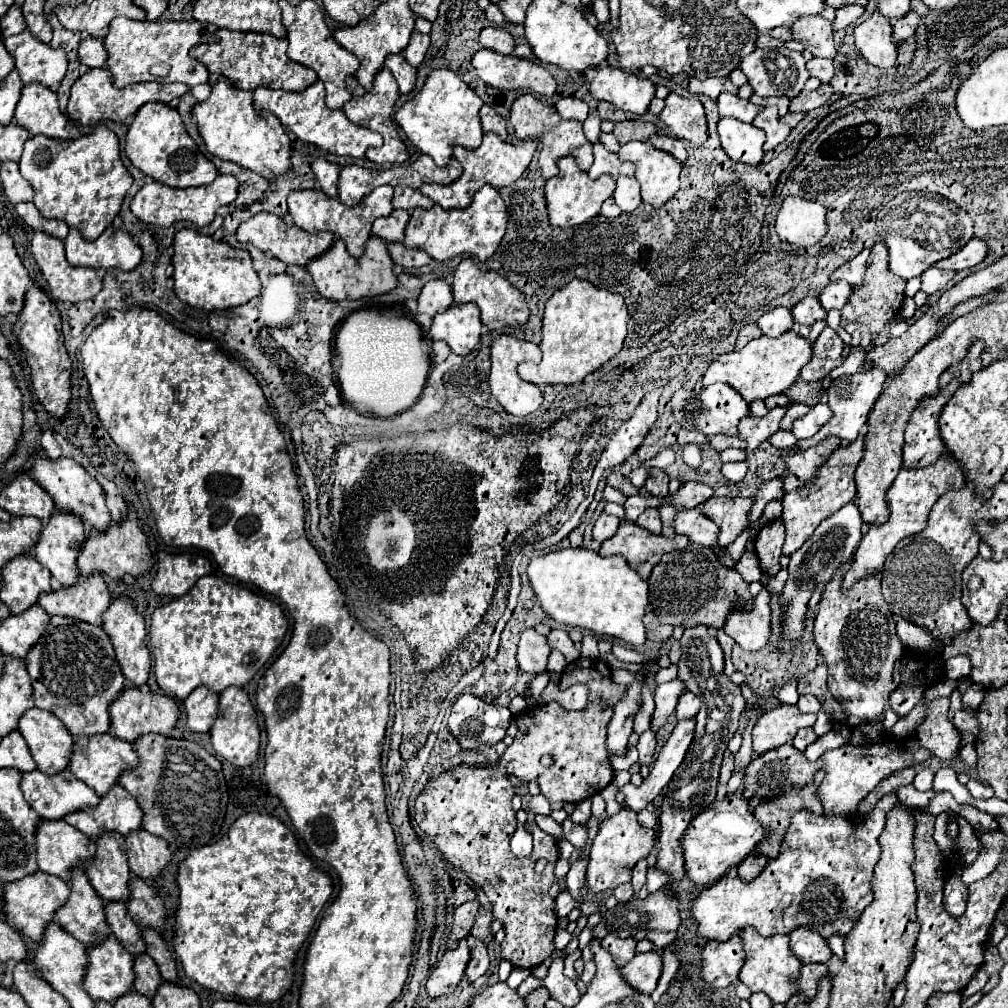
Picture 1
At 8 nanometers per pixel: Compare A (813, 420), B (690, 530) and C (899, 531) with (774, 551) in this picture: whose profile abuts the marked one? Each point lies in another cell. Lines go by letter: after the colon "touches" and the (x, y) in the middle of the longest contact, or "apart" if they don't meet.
A: apart
B: apart
C: apart

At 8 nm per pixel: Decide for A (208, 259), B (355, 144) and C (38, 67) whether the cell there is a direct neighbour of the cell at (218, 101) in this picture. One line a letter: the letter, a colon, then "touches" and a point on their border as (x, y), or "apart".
A: apart
B: touches (268, 113)
C: apart

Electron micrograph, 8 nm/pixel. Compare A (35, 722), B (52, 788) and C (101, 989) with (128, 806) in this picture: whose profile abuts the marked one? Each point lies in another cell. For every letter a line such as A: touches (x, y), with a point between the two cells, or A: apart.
A: apart
B: touches (83, 809)
C: apart

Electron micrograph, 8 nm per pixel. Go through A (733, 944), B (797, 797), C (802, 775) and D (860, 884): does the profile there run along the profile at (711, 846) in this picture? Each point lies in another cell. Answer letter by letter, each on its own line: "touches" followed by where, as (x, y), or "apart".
A: apart
B: touches (763, 825)
C: touches (745, 796)
D: touches (717, 880)

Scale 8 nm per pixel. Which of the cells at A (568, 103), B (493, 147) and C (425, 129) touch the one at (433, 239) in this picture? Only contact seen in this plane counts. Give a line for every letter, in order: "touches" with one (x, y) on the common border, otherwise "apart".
A: apart
B: touches (472, 199)
C: apart

